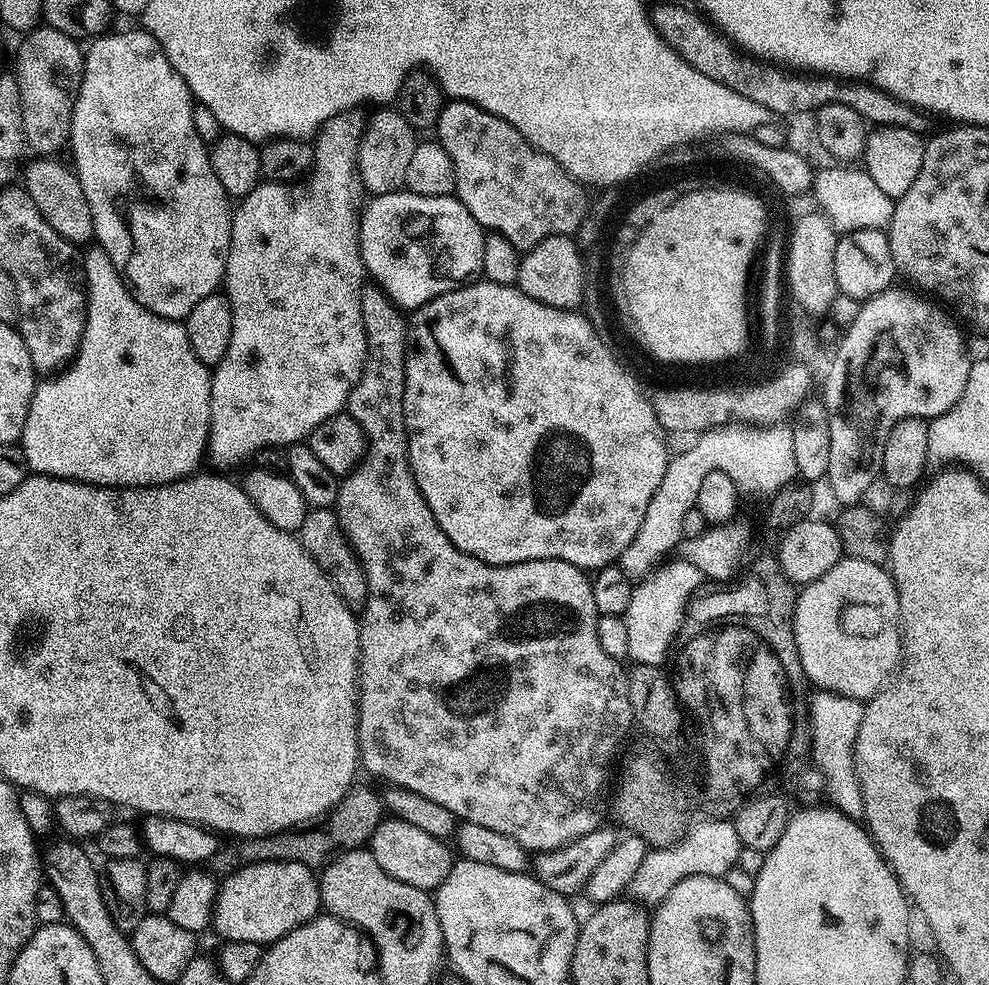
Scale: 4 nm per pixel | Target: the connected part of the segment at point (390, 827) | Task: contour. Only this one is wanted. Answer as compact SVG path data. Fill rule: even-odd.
M395 818L381 820L372 835L370 851L390 878L398 878L398 882L406 882L406 886L425 890L435 890L446 874L450 874L454 863L453 849L445 841L434 838L434 834L426 834L426 830L418 830L418 826L410 826L410 822Z

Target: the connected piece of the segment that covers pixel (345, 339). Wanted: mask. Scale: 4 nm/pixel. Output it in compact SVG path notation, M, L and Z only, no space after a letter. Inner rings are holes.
M353 110L351 112L343 112L334 118L330 118L319 132L314 137L314 147L312 149L312 166L310 171L303 177L302 182L289 182L287 184L277 184L275 182L261 182L256 185L256 189L250 195L243 197L239 201L240 205L235 205L232 214L232 237L230 238L230 250L224 262L224 283L223 287L226 289L226 295L230 306L232 307L232 317L234 318L234 330L230 338L230 346L226 350L226 354L222 358L220 364L215 365L211 369L212 385L210 386L210 422L208 423L208 447L206 449L207 459L213 460L217 464L217 469L228 470L224 468L236 468L243 460L251 461L256 453L261 452L264 448L284 448L293 444L299 444L307 441L308 435L322 422L326 422L326 418L330 418L335 412L341 411L348 403L348 396L352 392L352 387L358 382L359 376L362 374L364 360L367 358L367 340L364 328L362 326L362 302L360 301L360 294L366 287L366 273L364 271L364 263L362 262L362 254L360 253L360 218L362 215L362 205L366 200L366 193L364 191L364 183L360 181L360 168L356 163L358 162L358 154L360 153L360 140L364 136L364 125L366 123L365 113L360 110Z

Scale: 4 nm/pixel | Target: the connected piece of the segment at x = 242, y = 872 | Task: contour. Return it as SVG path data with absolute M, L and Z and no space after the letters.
M298 862L248 864L219 881L210 928L224 942L233 940L267 946L310 922L321 908L320 881L313 869Z

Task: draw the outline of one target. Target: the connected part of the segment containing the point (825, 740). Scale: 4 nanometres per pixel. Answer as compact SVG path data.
M817 691L808 705L808 723L810 729L810 755L820 762L820 767L828 773L833 783L833 796L836 796L835 807L846 815L856 818L863 813L862 790L858 786L858 778L852 761L854 742L858 738L858 726L862 726L864 704L859 700L851 700L839 696L837 692Z

